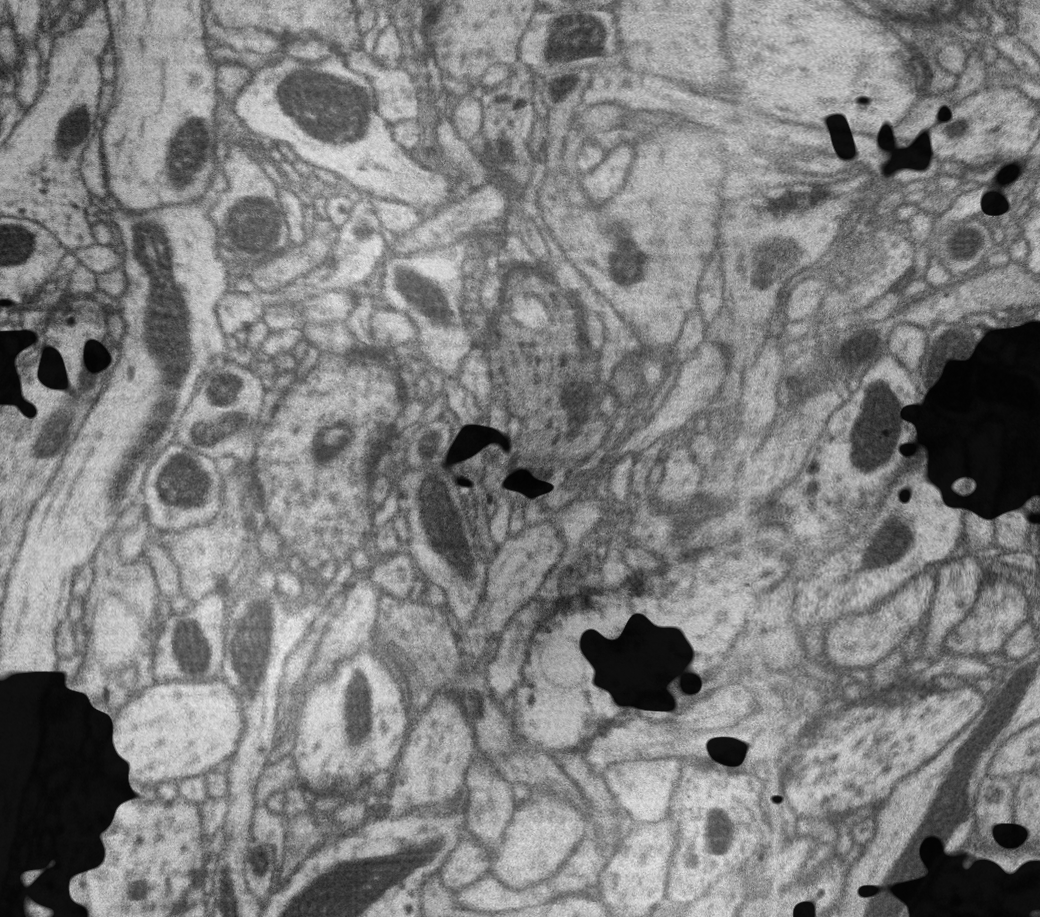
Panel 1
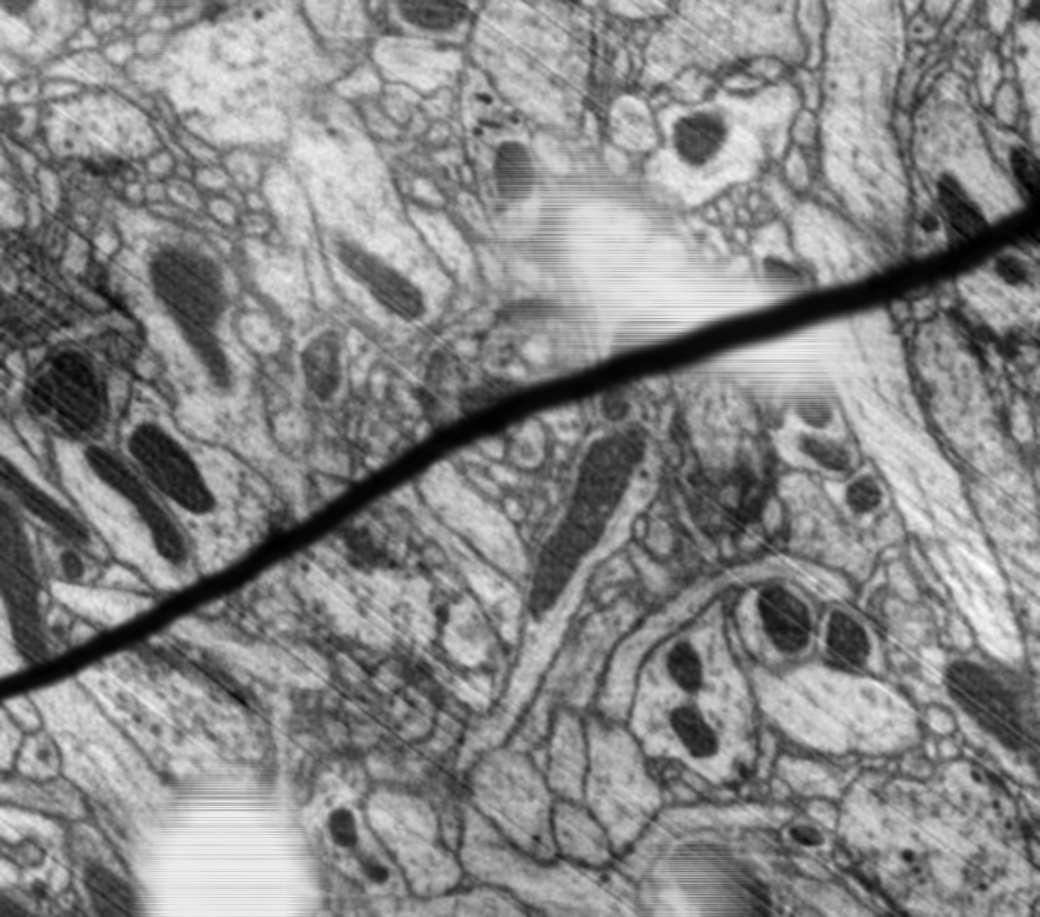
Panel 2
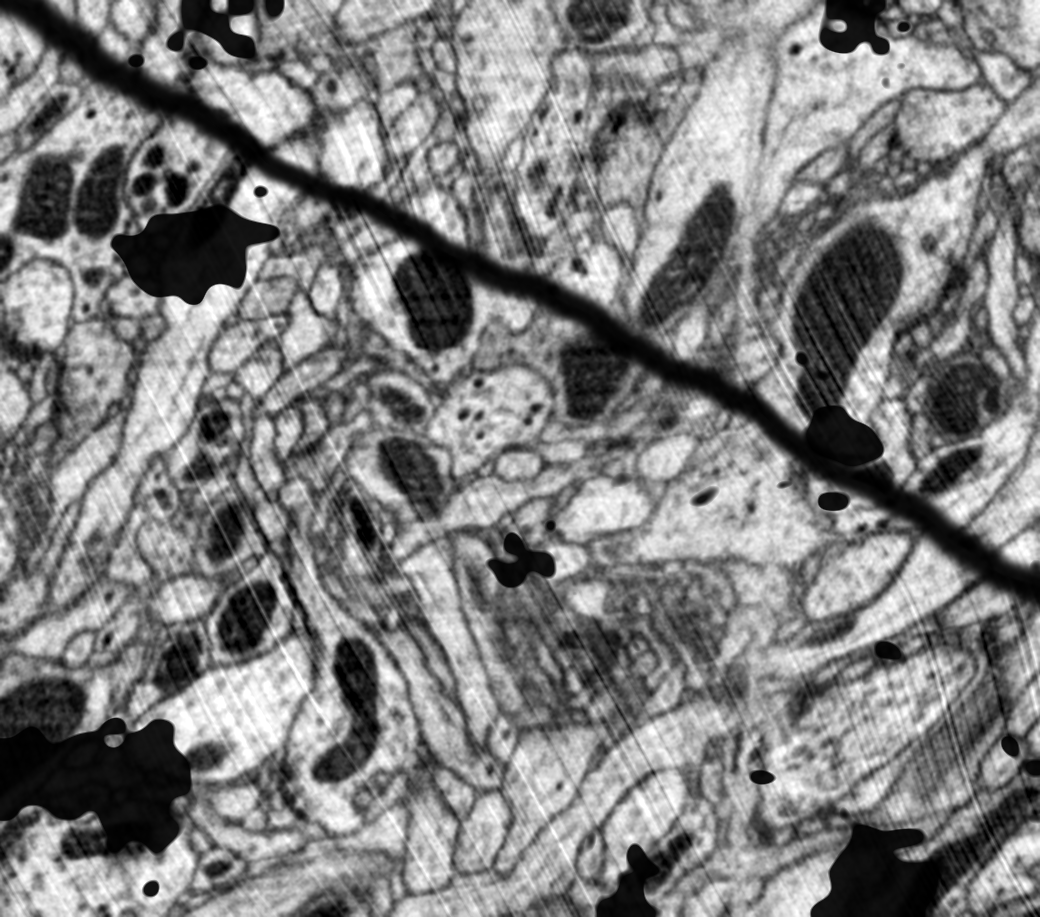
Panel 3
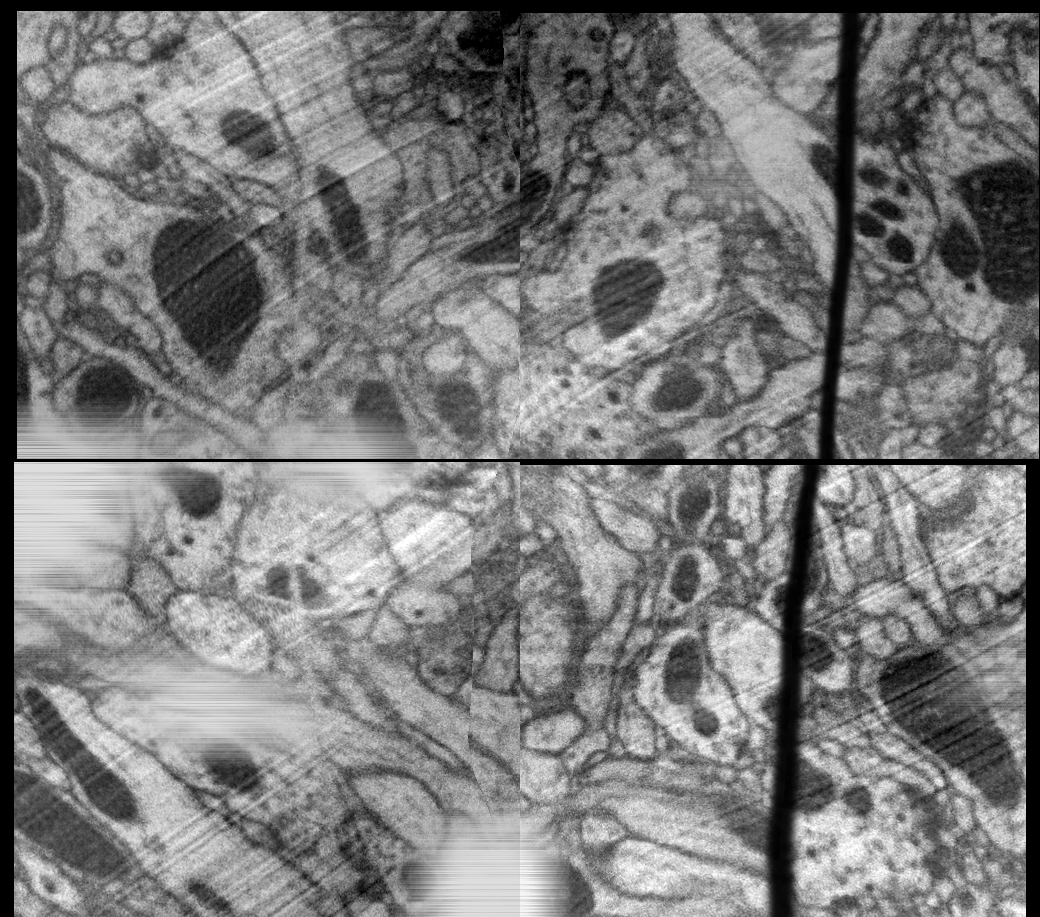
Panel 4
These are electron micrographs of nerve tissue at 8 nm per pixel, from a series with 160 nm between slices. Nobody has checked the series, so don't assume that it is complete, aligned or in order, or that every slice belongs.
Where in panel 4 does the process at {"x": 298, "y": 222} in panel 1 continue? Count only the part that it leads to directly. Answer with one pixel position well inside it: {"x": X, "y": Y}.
{"x": 744, "y": 364}

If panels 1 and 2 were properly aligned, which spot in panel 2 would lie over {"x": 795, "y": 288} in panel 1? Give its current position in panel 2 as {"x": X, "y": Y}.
{"x": 245, "y": 315}

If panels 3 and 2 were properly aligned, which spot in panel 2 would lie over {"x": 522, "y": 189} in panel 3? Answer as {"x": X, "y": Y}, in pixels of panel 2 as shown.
{"x": 523, "y": 179}

